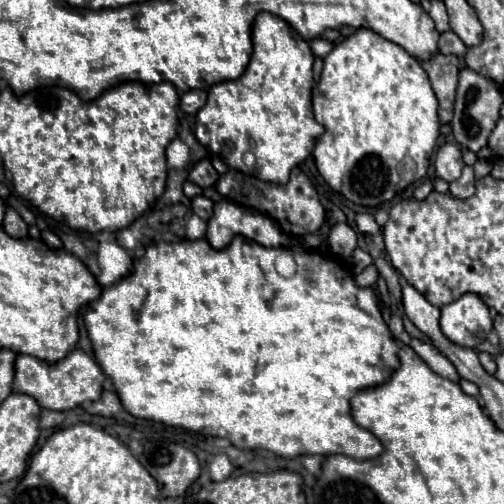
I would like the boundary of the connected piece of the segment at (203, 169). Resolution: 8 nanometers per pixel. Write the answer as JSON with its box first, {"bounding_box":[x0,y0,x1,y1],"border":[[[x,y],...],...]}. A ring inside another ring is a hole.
{"bounding_box":[188,158,218,188],"border":[[[208,158],[196,162],[192,168],[190,168],[190,174],[188,174],[188,180],[198,184],[200,188],[208,188],[208,186],[214,186],[216,180],[218,180],[218,172],[214,170],[214,166],[210,164]]]}

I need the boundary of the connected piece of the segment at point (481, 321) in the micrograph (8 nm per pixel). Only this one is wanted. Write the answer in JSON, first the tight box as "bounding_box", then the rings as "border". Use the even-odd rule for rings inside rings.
{"bounding_box":[440,294,492,348],"border":[[[464,294],[452,304],[442,306],[440,328],[446,338],[462,348],[476,348],[492,332],[488,306],[476,294]]]}

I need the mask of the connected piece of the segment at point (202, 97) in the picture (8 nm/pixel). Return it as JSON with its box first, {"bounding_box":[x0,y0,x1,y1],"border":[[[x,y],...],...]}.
{"bounding_box":[180,90,206,114],"border":[[[188,90],[180,98],[180,108],[186,114],[196,114],[206,104],[206,90]]]}

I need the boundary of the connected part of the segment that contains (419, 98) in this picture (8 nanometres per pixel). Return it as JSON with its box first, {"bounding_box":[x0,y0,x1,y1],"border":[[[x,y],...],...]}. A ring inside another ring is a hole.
{"bounding_box":[312,28,440,206],"border":[[[360,28],[348,40],[336,44],[324,58],[322,76],[312,90],[312,110],[316,122],[324,126],[324,134],[314,150],[316,168],[330,188],[350,202],[380,206],[426,176],[428,158],[432,156],[440,128],[438,102],[422,66],[398,44],[366,28]]]}

